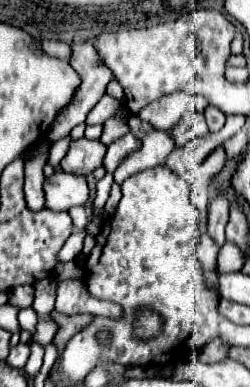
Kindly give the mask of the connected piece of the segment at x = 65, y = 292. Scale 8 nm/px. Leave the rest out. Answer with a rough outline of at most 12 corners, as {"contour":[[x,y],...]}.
{"contour":[[83,281],[57,283],[55,311],[121,319],[115,303],[97,301]]}

